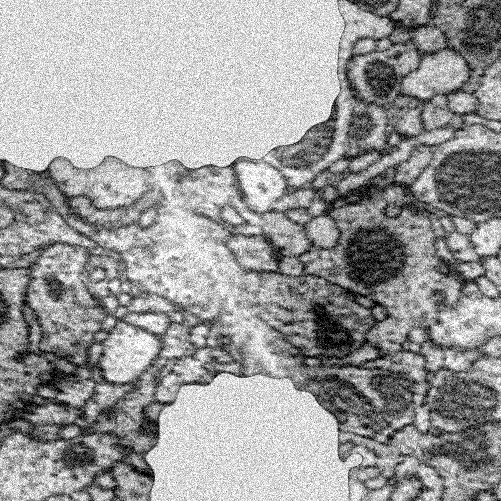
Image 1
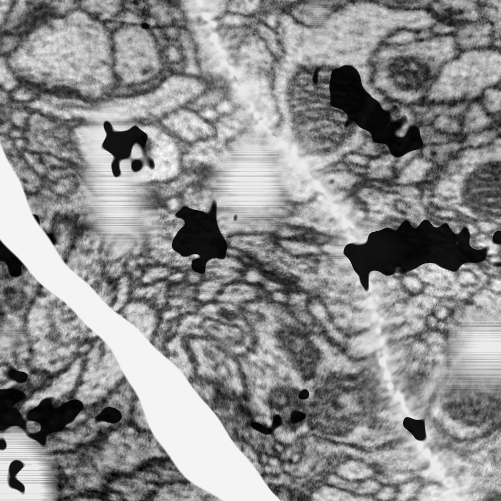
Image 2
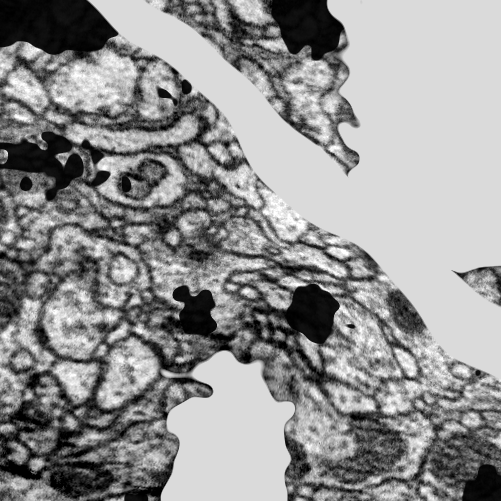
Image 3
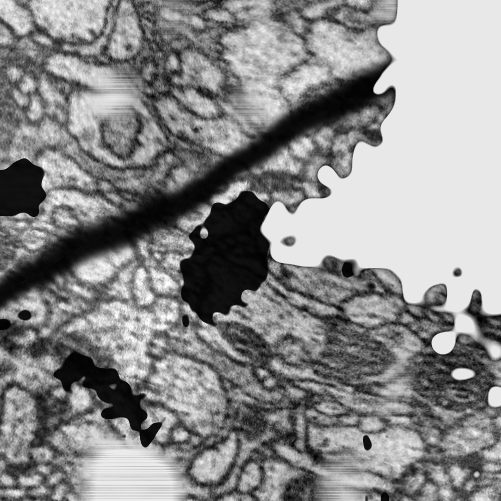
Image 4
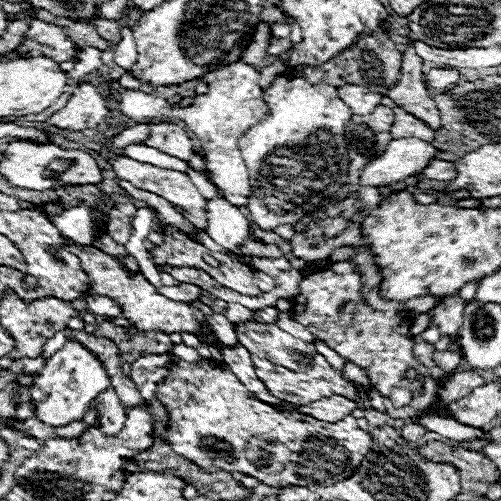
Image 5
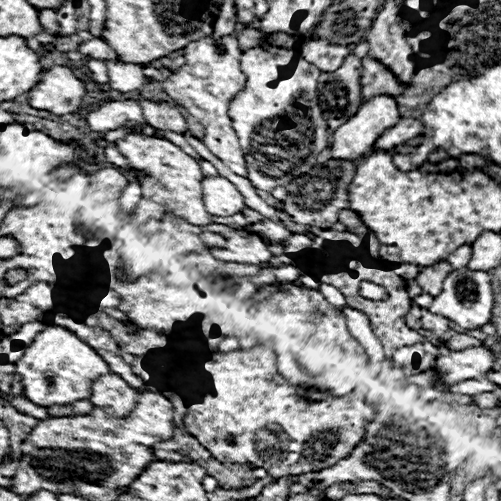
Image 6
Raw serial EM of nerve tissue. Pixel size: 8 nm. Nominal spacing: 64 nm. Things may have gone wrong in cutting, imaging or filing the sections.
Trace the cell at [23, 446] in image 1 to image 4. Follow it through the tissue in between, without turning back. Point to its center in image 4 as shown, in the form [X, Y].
[116, 343]

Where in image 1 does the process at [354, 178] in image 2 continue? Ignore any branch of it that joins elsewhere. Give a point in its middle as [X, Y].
[303, 198]

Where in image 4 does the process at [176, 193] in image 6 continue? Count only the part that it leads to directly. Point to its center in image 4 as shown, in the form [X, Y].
[225, 137]

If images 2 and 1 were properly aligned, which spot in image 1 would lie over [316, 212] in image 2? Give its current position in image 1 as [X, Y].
[271, 225]

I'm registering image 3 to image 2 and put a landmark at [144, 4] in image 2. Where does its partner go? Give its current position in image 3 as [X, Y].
[194, 4]

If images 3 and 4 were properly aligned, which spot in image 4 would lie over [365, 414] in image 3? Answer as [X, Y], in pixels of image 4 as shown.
[340, 322]

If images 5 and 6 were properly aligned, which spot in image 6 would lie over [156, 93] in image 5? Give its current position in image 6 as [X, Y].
[139, 64]

